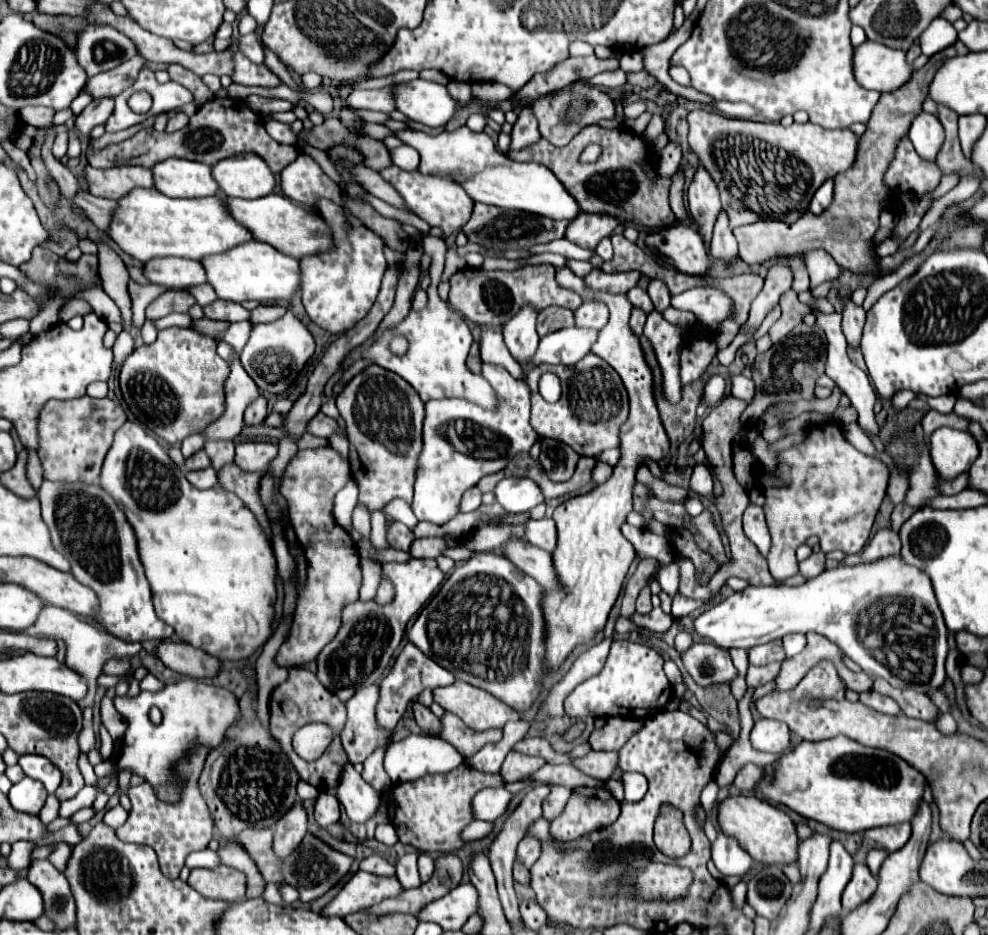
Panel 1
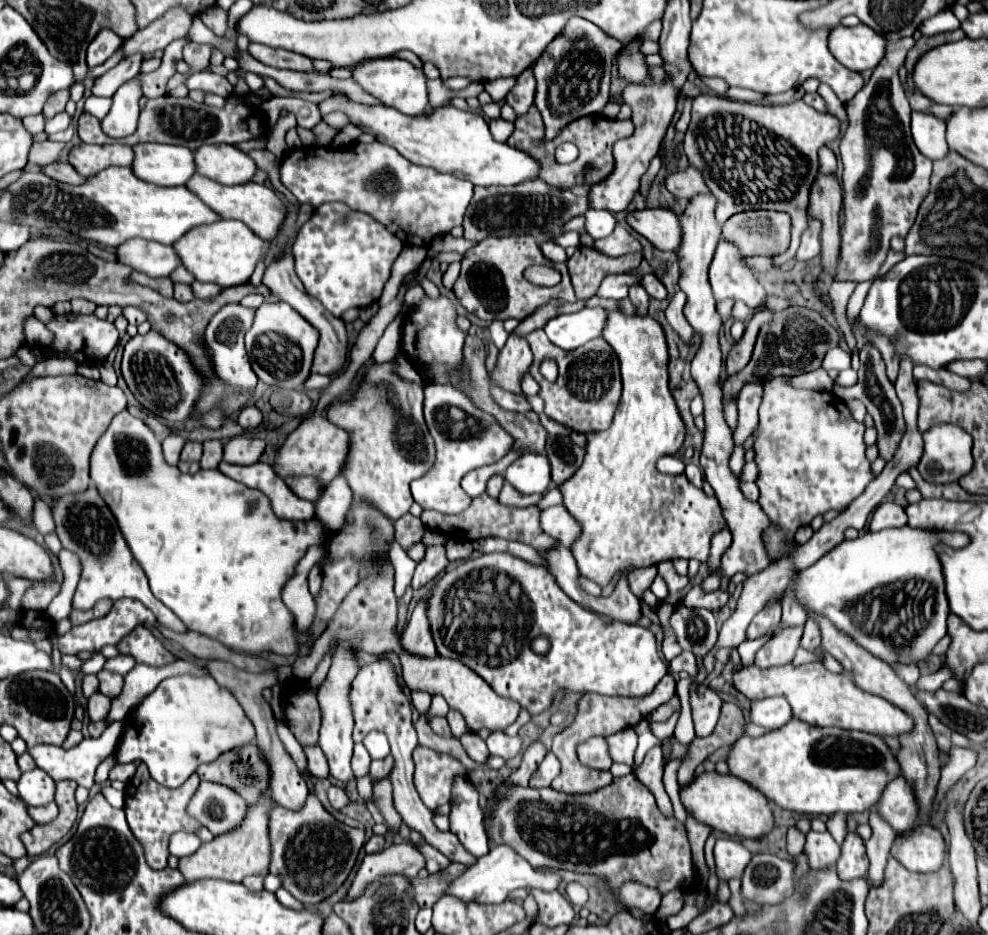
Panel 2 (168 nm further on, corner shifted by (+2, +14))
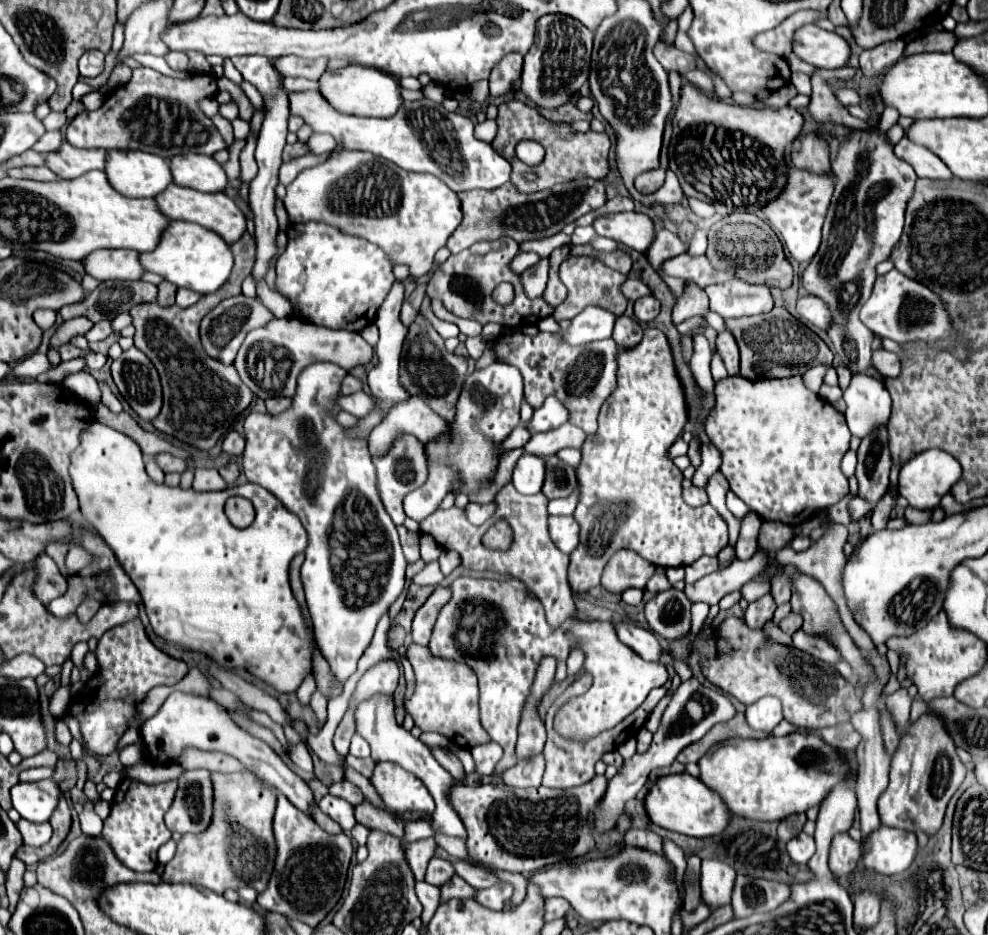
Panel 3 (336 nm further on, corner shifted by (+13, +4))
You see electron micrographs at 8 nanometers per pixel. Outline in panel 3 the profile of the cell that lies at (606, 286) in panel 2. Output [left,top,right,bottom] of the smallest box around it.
[622,278,652,300]

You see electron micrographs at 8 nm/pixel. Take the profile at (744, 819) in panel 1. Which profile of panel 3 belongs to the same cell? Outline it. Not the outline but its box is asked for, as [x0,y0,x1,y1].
[644,774,730,838]

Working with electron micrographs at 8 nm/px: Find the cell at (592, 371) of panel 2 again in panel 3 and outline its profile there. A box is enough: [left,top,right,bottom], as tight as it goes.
[488,332,618,434]

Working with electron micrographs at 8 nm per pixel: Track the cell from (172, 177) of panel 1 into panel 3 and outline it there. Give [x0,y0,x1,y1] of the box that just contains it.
[104,150,172,198]

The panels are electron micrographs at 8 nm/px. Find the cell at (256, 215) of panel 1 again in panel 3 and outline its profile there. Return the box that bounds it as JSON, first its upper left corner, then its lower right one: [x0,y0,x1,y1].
[154,186,246,244]

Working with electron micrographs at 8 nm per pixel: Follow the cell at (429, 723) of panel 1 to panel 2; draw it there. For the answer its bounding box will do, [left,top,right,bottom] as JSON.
[427,716,451,736]

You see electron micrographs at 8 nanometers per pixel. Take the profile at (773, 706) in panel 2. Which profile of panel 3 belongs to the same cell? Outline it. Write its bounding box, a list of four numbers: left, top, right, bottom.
[746,696,782,730]

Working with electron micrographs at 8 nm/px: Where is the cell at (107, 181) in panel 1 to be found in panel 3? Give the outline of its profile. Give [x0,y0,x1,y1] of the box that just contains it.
[46,142,106,178]

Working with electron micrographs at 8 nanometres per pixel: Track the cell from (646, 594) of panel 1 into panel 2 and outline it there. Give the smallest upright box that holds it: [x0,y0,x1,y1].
[629,566,657,598]

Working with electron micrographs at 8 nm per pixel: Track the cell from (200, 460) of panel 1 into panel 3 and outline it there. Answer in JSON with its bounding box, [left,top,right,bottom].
[156,454,186,472]

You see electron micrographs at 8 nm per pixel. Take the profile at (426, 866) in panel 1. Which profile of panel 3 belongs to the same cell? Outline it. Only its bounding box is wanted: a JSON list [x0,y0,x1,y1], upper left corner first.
[426,858,456,886]

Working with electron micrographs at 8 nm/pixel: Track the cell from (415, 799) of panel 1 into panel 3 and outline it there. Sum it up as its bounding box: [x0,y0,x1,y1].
[370,762,434,812]

